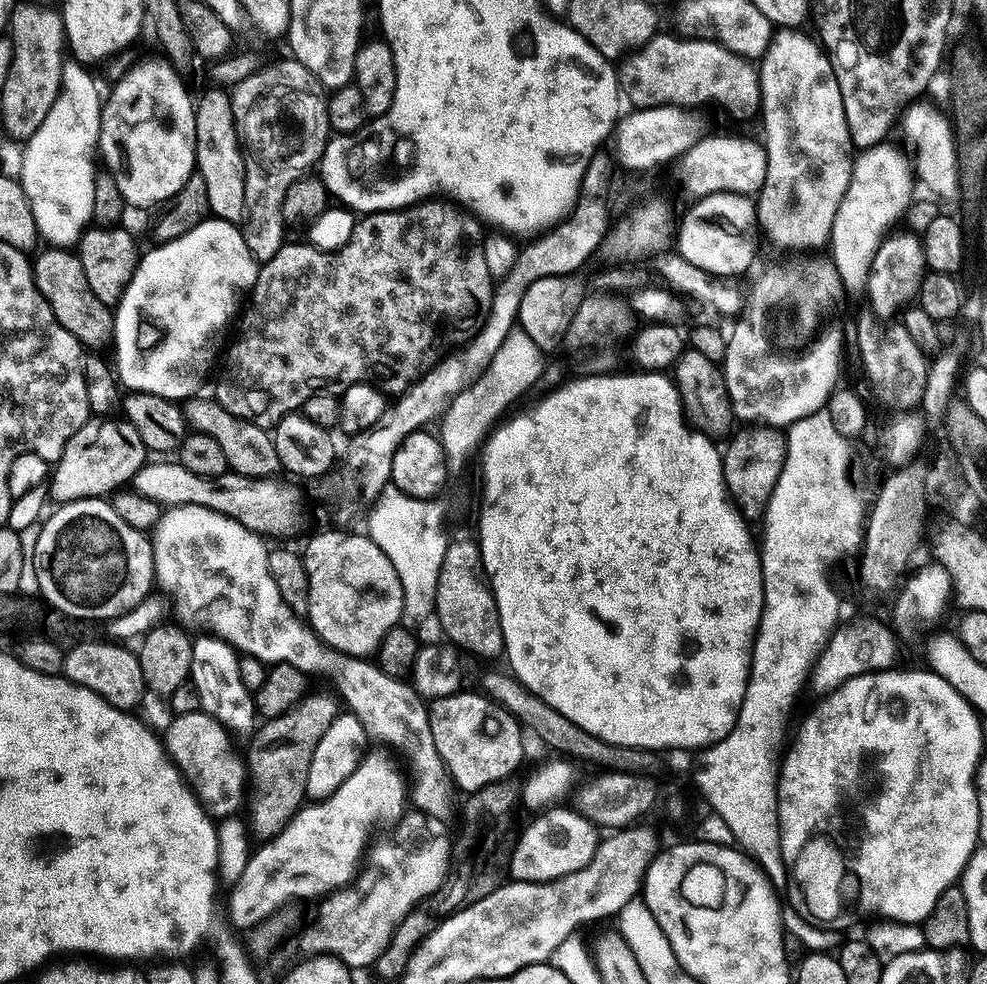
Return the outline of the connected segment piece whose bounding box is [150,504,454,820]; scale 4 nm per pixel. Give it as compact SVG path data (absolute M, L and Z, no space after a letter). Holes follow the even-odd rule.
M174 505L165 507L150 532L152 541L152 574L157 589L166 597L167 603L176 611L175 619L185 629L209 628L213 637L224 640L237 653L263 660L265 665L289 664L312 676L325 676L338 693L339 699L348 703L347 711L362 722L369 741L389 744L412 771L410 776L410 800L428 816L436 820L448 820L452 816L452 792L454 785L448 775L448 767L434 746L434 734L430 734L428 704L407 679L386 674L368 658L345 656L324 643L311 627L284 601L274 578L270 574L268 554L270 551L265 537L242 526L242 523L226 514L215 512L202 505ZM220 603L213 612L204 612Z

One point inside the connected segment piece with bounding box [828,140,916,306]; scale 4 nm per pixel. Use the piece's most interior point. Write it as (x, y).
(881, 188)

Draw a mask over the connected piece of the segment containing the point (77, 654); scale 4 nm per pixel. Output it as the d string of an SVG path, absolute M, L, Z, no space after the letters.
M88 640L85 644L76 644L64 653L63 677L71 684L94 690L110 706L125 710L136 710L140 699L146 696L140 657L131 647L120 642L103 644L100 640Z

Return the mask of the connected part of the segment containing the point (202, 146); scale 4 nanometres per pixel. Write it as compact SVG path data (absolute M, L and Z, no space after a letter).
M208 86L194 104L196 110L196 172L206 182L208 211L217 220L228 220L239 225L244 219L246 207L246 174L244 173L244 153L240 151L240 139L236 133L236 119L232 109L232 97L223 87Z

